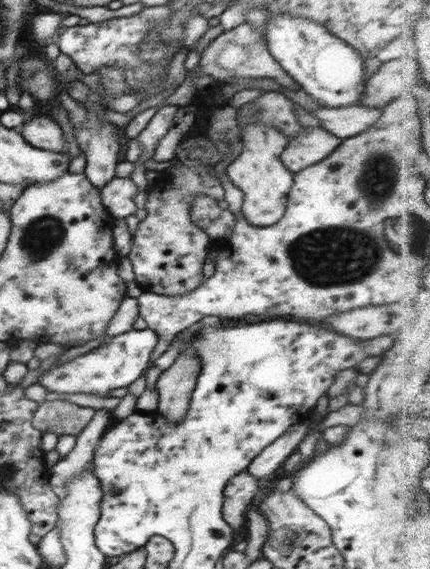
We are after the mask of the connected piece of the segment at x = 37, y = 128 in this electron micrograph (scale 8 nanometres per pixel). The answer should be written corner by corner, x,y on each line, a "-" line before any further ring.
36,115
31,121
23,123
18,131
33,147
69,156
68,143
63,138
61,127
48,115

